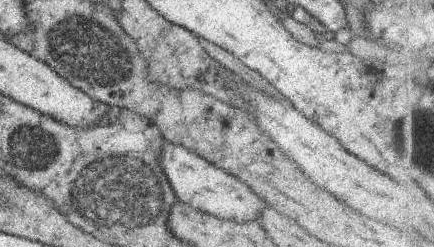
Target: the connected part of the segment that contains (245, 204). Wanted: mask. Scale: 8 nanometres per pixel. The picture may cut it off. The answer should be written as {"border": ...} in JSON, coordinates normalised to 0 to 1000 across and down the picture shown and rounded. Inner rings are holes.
{"border":[[[389,571],[376,575],[371,676],[410,814],[477,870],[541,895],[541,903],[560,903],[560,895],[569,903],[578,887],[592,887],[592,854],[606,838],[606,814],[588,781],[578,781],[569,749],[560,749],[530,700],[521,700],[507,676],[495,676],[475,644],[440,619],[417,587],[399,587]]]}

